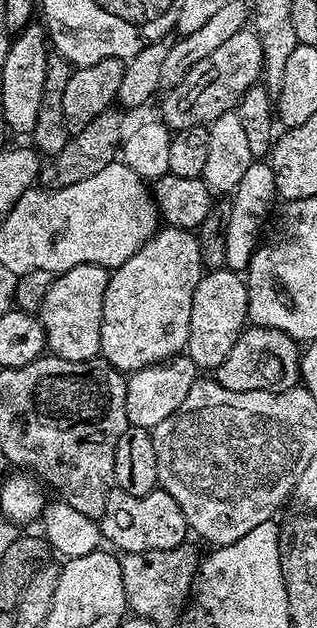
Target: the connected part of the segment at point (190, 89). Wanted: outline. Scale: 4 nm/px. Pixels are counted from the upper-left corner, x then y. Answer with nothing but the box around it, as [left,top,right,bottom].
[160,28,264,132]

